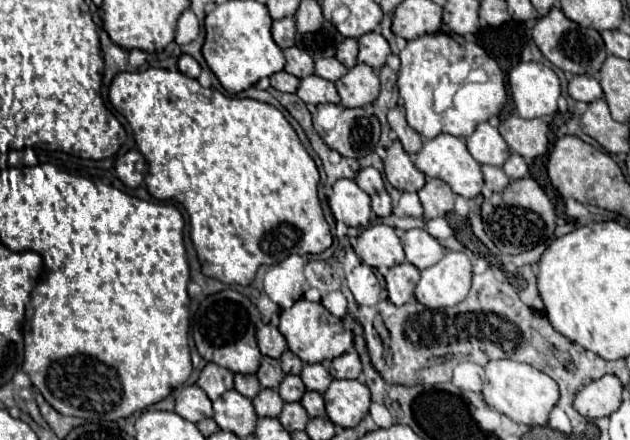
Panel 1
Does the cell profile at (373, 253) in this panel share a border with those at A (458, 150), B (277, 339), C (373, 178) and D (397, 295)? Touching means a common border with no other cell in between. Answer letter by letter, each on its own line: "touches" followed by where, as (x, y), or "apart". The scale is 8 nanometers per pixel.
A: apart
B: apart
C: apart
D: touches (393, 266)

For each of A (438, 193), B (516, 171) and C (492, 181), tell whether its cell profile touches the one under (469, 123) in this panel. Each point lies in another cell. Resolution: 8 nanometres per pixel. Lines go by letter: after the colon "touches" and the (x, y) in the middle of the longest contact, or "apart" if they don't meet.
A: apart
B: apart
C: apart

